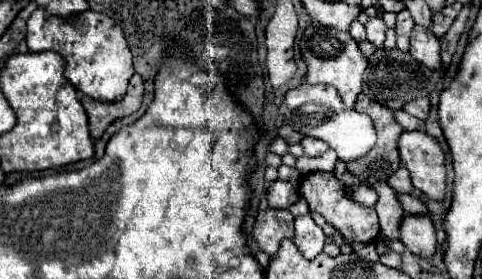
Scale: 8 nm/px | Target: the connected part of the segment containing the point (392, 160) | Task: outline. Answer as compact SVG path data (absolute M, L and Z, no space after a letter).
M359 94L355 102L355 110L371 116L377 132L377 142L375 148L367 152L367 156L361 156L359 160L347 164L347 170L367 186L373 186L375 182L387 182L387 178L391 178L399 170L397 140L403 128L395 122L393 110L383 108L381 104L373 102L365 94Z

